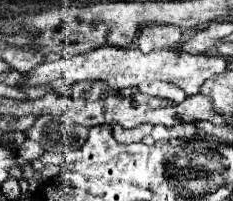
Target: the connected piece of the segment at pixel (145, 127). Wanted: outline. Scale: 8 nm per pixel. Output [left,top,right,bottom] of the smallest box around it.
[113,123,153,143]

